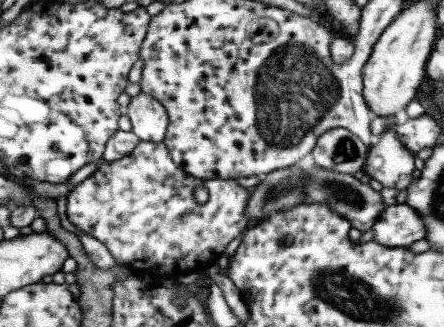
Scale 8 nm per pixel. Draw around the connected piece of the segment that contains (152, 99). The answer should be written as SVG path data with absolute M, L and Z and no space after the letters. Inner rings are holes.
M142 91L132 97L125 113L130 117L133 130L142 141L162 143L171 127L171 113L151 92Z

